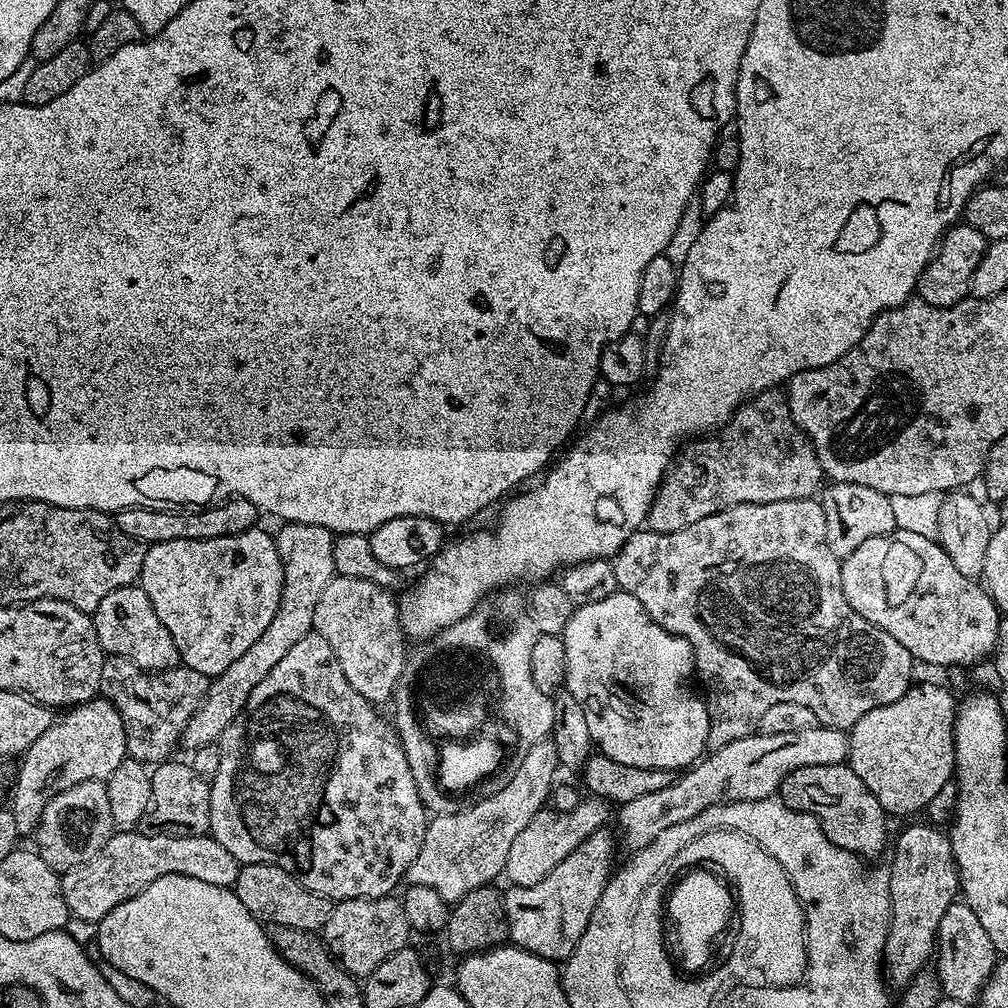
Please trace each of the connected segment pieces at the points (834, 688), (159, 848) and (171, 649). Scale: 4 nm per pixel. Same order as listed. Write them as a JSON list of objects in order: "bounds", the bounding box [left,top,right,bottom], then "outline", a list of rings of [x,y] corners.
[{"bounds":[612,499,914,752],"outline":[[[819,499],[783,500],[782,502],[766,502],[765,504],[739,504],[730,506],[718,514],[710,514],[710,518],[701,518],[686,526],[686,530],[674,530],[670,534],[641,530],[635,532],[620,547],[612,560],[614,578],[618,578],[618,589],[628,592],[650,614],[658,626],[662,626],[670,634],[686,638],[692,647],[696,659],[698,680],[704,683],[703,695],[706,697],[710,730],[708,731],[708,748],[712,752],[722,750],[722,746],[730,746],[730,742],[738,742],[738,738],[753,735],[760,727],[762,714],[770,710],[770,706],[778,706],[778,702],[795,702],[797,706],[806,706],[816,715],[817,725],[825,728],[851,730],[854,722],[862,718],[862,714],[870,714],[878,706],[886,706],[890,702],[898,702],[902,694],[913,687],[912,667],[914,661],[906,646],[890,638],[886,630],[874,626],[874,622],[866,622],[862,614],[858,614],[846,602],[846,594],[842,594],[842,578],[840,577],[840,560],[830,550],[826,542],[826,516]]]},{"bounds":[60,830,242,922],"outline":[[[139,830],[116,832],[94,858],[90,858],[82,866],[72,868],[60,876],[62,898],[66,898],[66,906],[73,917],[80,920],[98,922],[114,906],[126,902],[126,898],[134,898],[154,878],[162,878],[166,874],[182,874],[190,878],[198,878],[201,882],[210,882],[213,886],[232,888],[235,885],[242,865],[240,861],[211,836],[147,836]]]},{"bounds":[94,586,180,672],"outline":[[[139,586],[119,588],[114,594],[106,594],[94,613],[98,642],[108,656],[121,656],[134,662],[146,672],[167,672],[180,664],[178,646],[170,638],[170,630],[162,626],[162,618],[154,614],[150,598]]]}]

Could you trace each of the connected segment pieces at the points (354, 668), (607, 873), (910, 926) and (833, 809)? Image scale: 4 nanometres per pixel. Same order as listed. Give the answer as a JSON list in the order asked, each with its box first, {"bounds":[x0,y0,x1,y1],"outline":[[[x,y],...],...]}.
[{"bounds":[314,575,406,706],"outline":[[[335,575],[318,597],[318,606],[314,606],[314,631],[334,650],[346,682],[374,706],[388,699],[389,703],[397,695],[406,663],[398,604],[392,595],[372,580]]]},{"bounds":[503,826,618,962],"outline":[[[605,826],[594,830],[594,834],[574,846],[542,882],[521,888],[512,886],[509,892],[503,893],[508,935],[515,947],[553,962],[567,960],[574,946],[578,946],[578,938],[582,938],[582,930],[586,930],[586,922],[590,922],[590,914],[594,914],[594,906],[598,906],[602,890],[606,890],[614,871],[612,855],[616,844],[618,848],[618,840],[610,829]]]},{"bounds":[884,824,959,988],"outline":[[[914,824],[898,836],[888,864],[891,920],[884,947],[884,974],[887,981],[903,988],[925,969],[936,948],[937,928],[946,910],[959,893],[959,872],[948,835],[932,826]]]},{"bounds":[778,763,890,858],"outline":[[[847,763],[830,766],[798,766],[786,778],[782,778],[778,799],[799,812],[816,816],[830,842],[861,858],[876,856],[888,840],[890,817],[882,802],[866,790],[866,782],[854,774]]]}]

